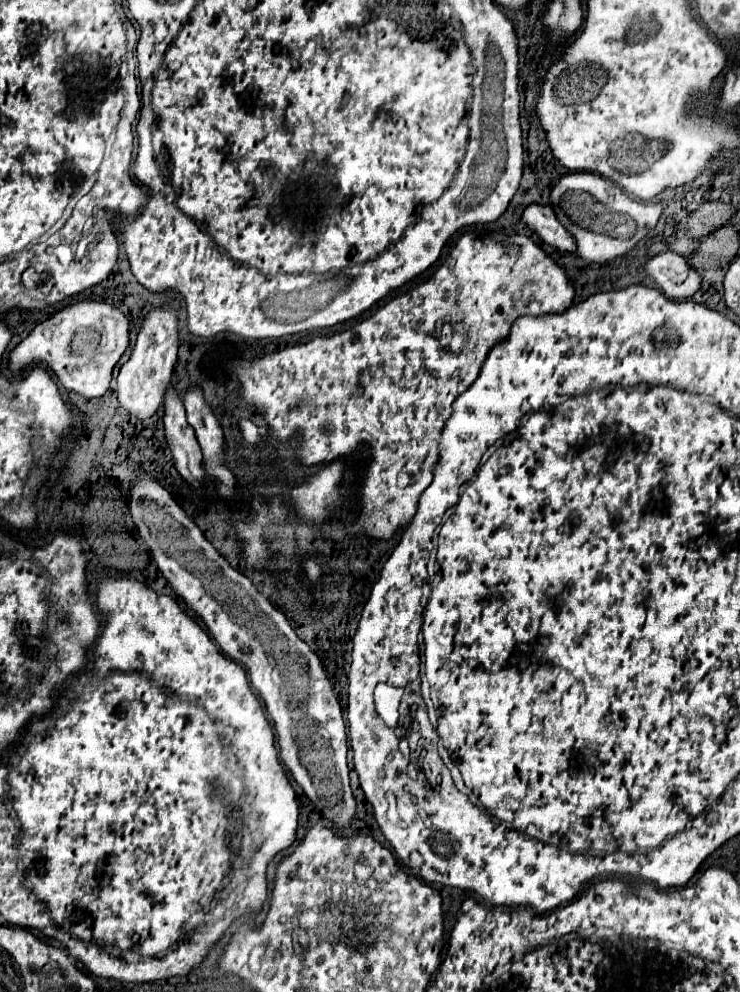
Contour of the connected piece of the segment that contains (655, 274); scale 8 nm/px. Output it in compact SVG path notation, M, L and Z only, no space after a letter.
M663 252L645 266L661 292L673 300L687 300L701 288L701 276L675 252Z

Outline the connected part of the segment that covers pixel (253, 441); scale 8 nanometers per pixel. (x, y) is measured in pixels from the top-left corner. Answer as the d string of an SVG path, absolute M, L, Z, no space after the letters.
M239 420L239 430L243 426L243 436L245 436L245 442L249 442L251 446L257 446L259 444L259 432L257 432L257 426L251 422L251 420Z

